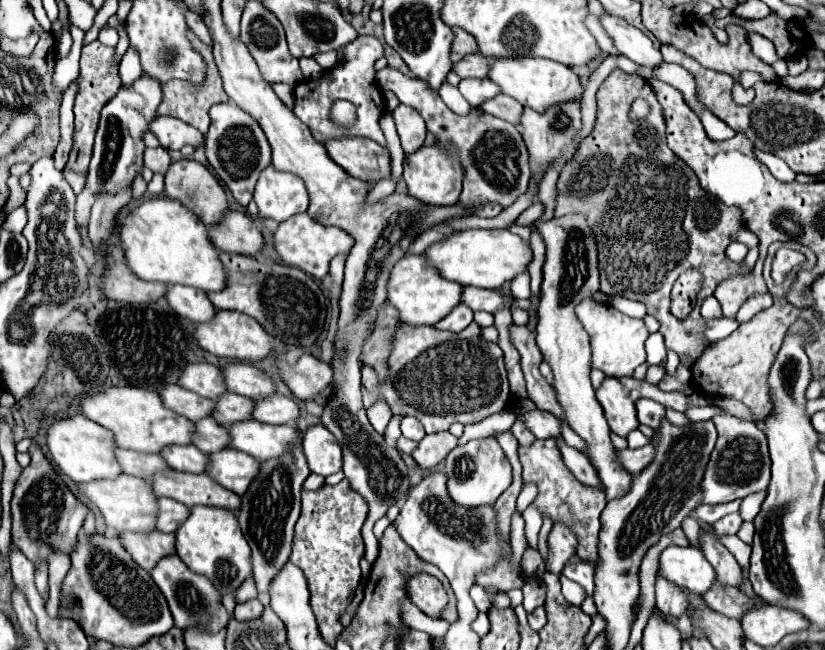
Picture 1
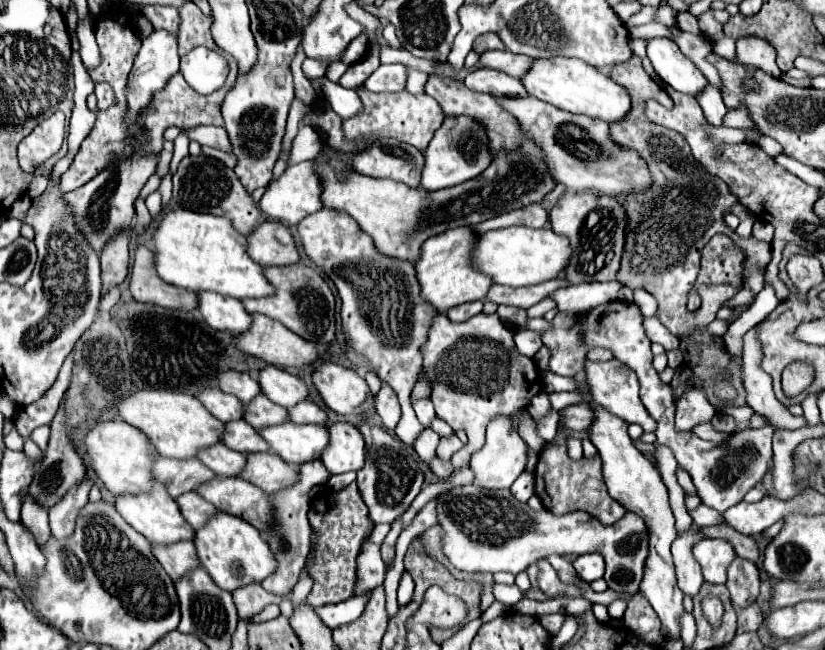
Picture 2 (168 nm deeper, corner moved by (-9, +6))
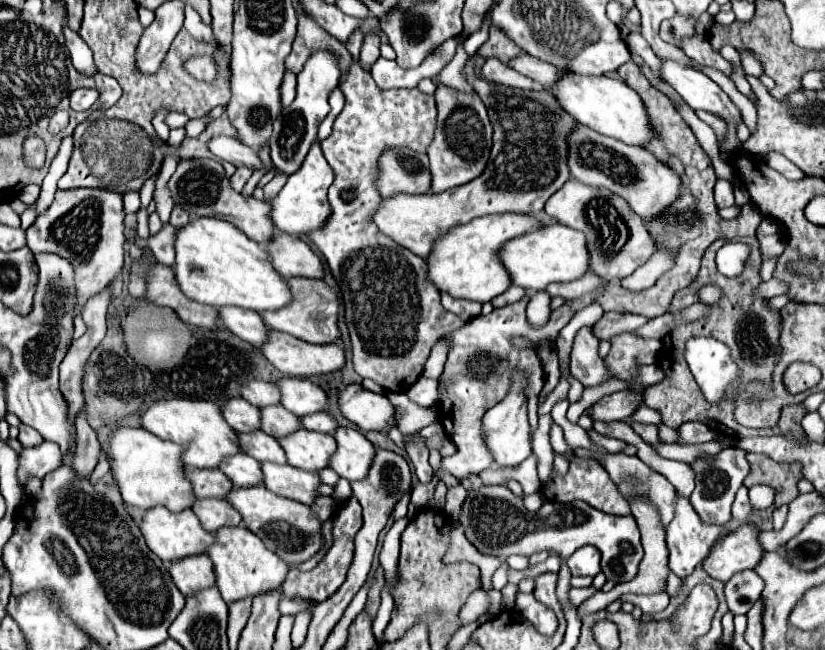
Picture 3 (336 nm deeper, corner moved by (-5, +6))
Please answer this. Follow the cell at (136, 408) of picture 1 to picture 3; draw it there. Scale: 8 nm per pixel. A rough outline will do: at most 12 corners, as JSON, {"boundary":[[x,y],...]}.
{"boundary":[[157,400],[141,426],[185,446],[187,468],[239,452],[217,404]]}

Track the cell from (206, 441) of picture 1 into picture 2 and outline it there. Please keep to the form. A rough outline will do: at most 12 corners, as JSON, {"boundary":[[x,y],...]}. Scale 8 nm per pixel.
{"boundary":[[245,420],[225,424],[223,444],[243,454],[269,452]]}

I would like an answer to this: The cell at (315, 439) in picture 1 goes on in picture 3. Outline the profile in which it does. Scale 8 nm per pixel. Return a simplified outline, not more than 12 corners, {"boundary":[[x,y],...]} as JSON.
{"boundary":[[339,426],[329,468],[351,482],[365,478],[373,444]]}

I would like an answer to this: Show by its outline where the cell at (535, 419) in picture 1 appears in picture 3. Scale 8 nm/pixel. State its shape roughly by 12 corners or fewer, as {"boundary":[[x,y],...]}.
{"boundary":[[629,390],[603,396],[589,408],[599,422],[625,420],[639,406]]}

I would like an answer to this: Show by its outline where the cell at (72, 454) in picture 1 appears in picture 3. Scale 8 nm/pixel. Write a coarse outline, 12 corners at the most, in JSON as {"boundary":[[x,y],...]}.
{"boundary":[[121,426],[109,474],[123,502],[191,508],[181,446]]}

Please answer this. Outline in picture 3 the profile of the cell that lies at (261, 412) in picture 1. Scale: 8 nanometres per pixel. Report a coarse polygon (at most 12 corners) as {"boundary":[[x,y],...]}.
{"boundary":[[327,412],[301,416],[307,430],[333,434],[337,422]]}

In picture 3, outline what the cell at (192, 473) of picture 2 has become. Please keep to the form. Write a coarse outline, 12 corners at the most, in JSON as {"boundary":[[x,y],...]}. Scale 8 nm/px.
{"boundary":[[185,468],[195,498],[225,498],[233,488],[219,468]]}

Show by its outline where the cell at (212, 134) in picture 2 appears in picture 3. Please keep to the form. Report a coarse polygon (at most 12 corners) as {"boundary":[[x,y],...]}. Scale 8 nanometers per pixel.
{"boundary":[[213,136],[209,150],[217,158],[251,170],[259,156],[233,136]]}

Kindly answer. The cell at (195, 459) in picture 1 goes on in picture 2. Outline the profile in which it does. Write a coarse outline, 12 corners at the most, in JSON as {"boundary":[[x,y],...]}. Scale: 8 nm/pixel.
{"boundary":[[215,444],[199,460],[217,476],[239,476],[245,454]]}

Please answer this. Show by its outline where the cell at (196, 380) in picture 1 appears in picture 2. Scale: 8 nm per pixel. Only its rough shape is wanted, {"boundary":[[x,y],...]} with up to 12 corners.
{"boundary":[[219,374],[219,388],[249,404],[261,392],[251,374]]}

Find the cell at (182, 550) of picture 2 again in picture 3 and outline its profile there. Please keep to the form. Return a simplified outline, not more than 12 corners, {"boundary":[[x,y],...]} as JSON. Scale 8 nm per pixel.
{"boundary":[[195,554],[167,564],[183,596],[213,586],[213,562]]}

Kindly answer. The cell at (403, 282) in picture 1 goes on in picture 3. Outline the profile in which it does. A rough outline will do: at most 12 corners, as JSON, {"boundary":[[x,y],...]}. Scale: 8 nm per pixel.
{"boundary":[[491,214],[433,242],[439,292],[491,302],[511,286],[501,242],[543,222]]}

